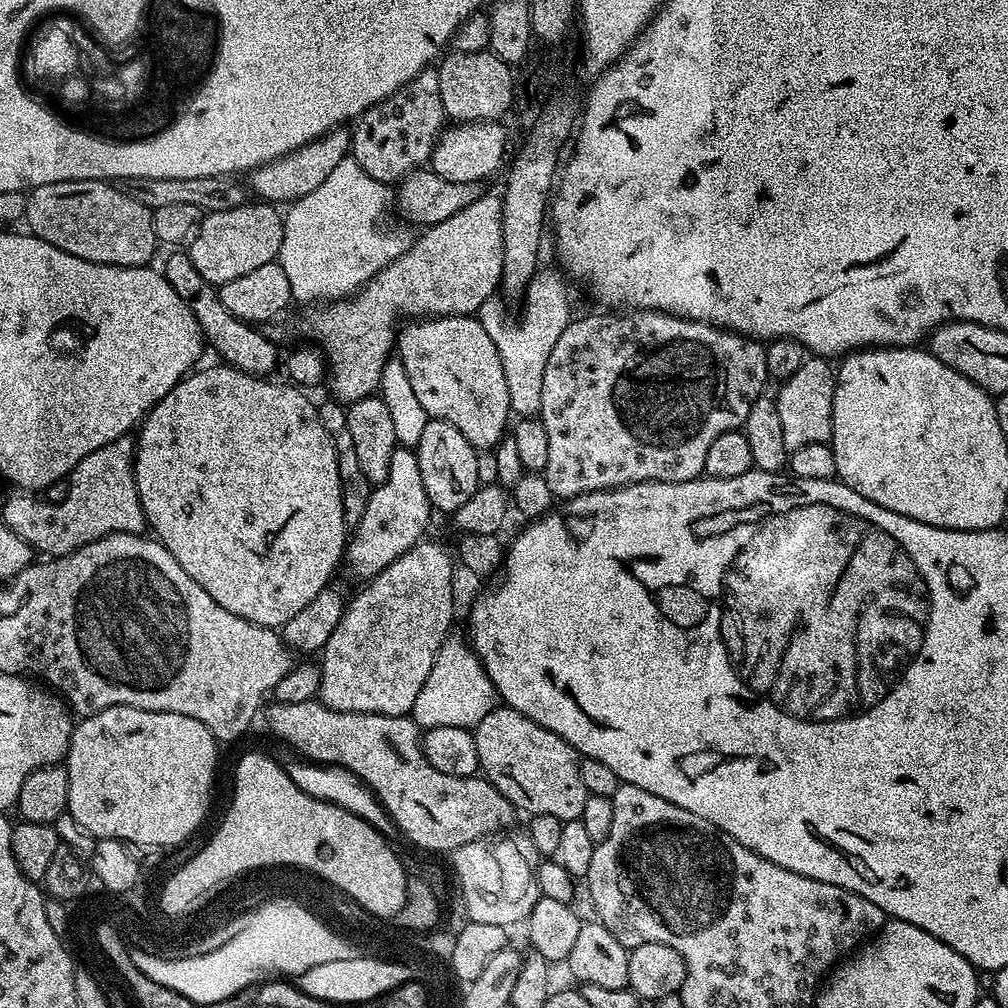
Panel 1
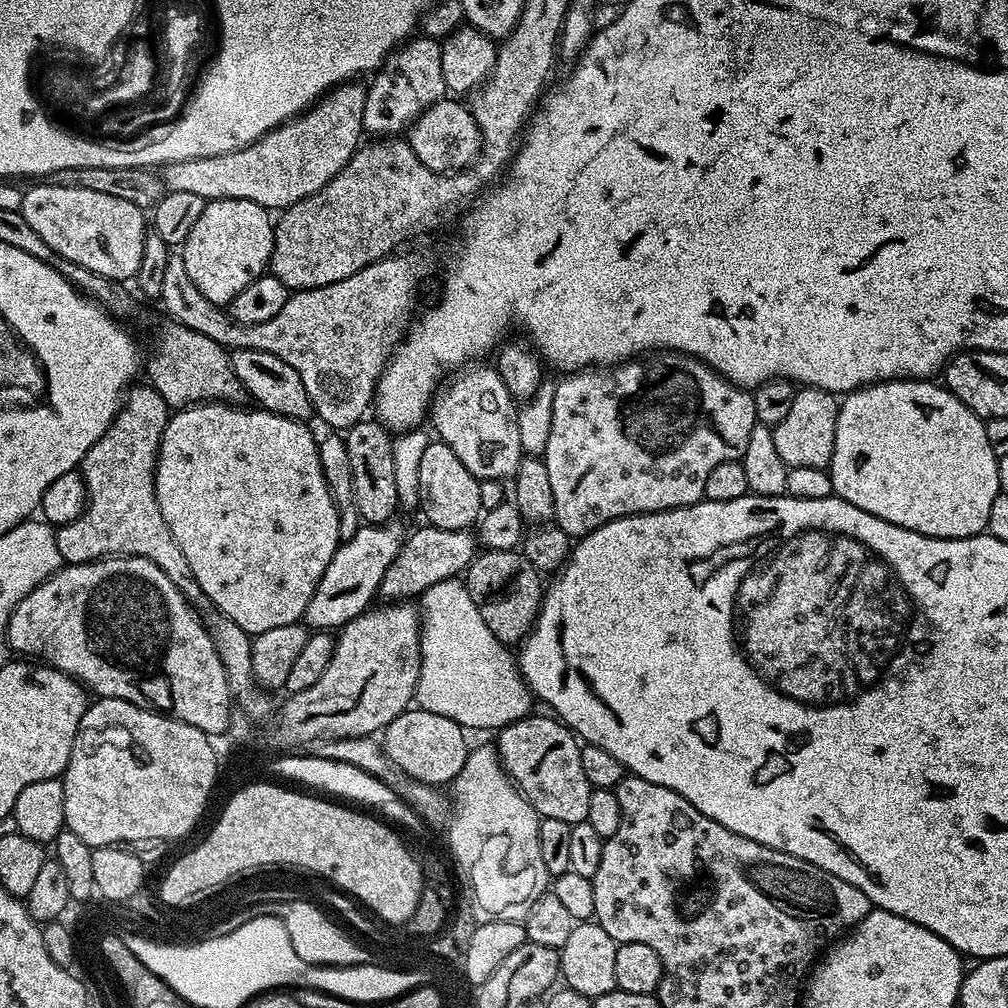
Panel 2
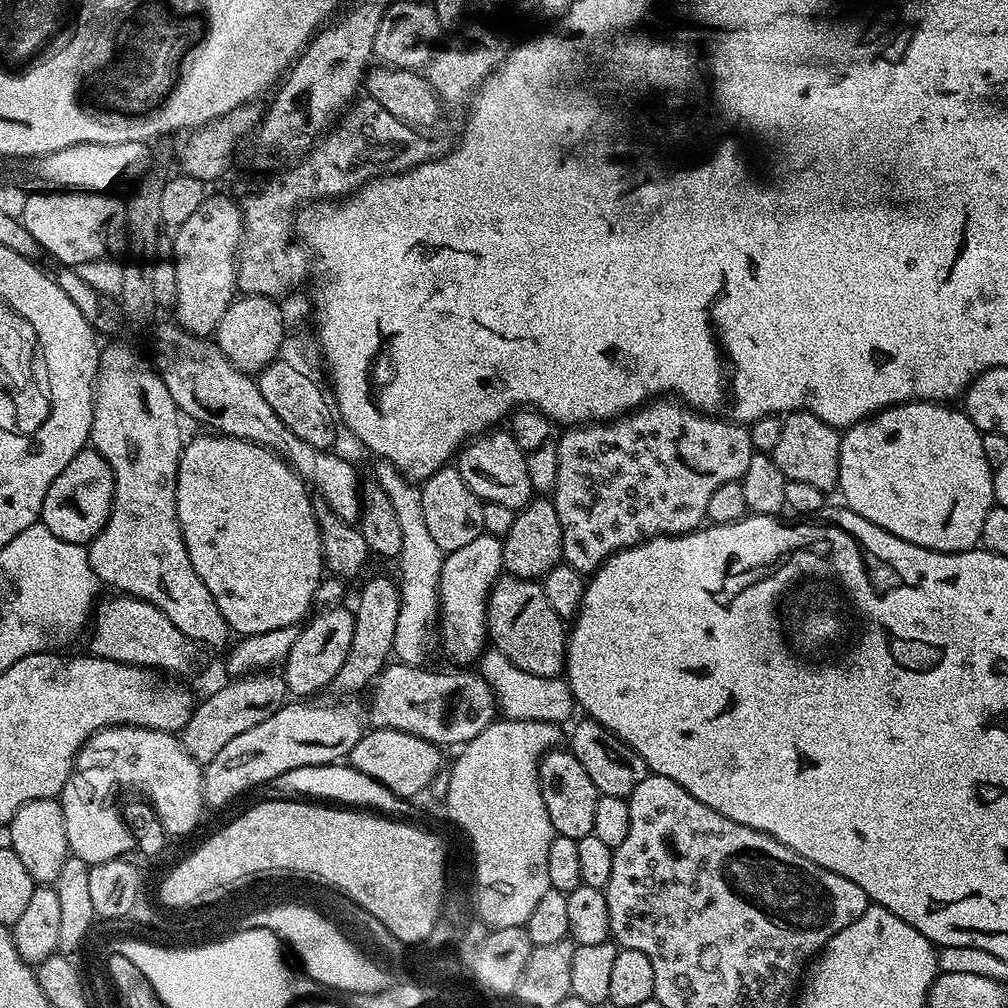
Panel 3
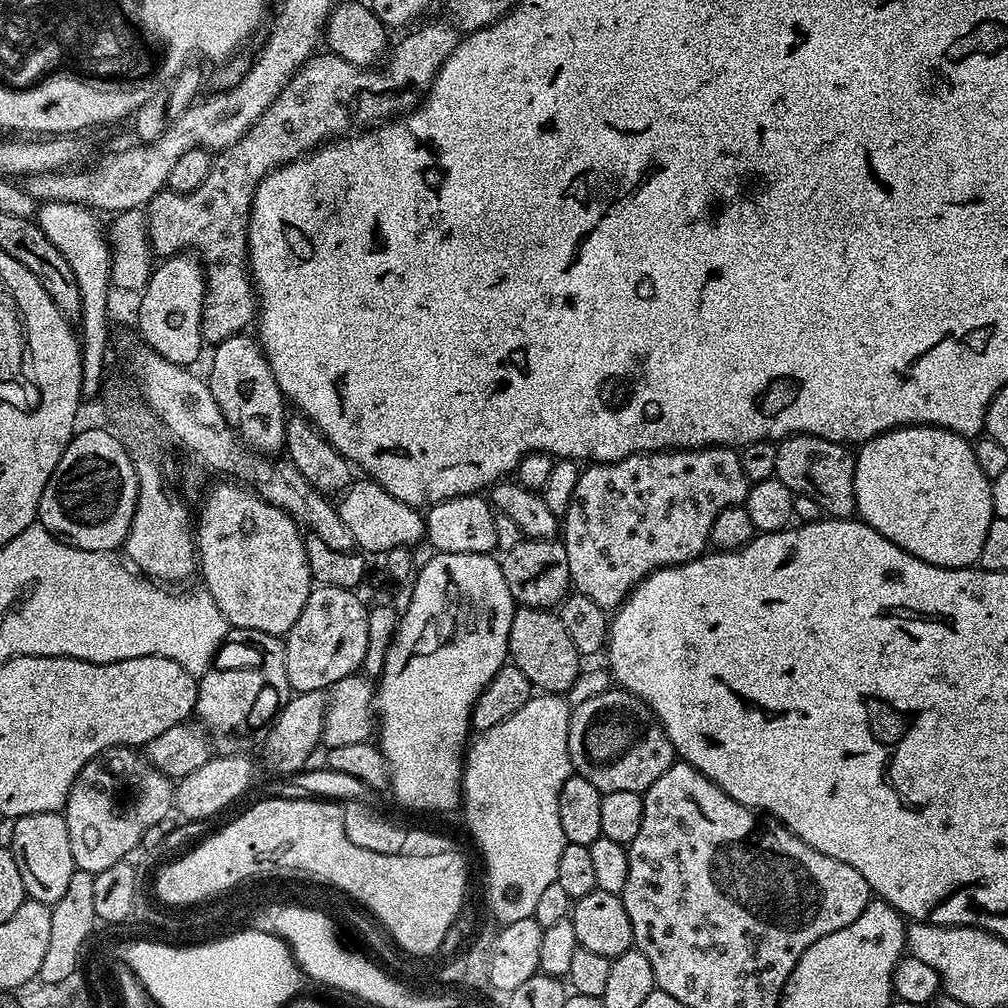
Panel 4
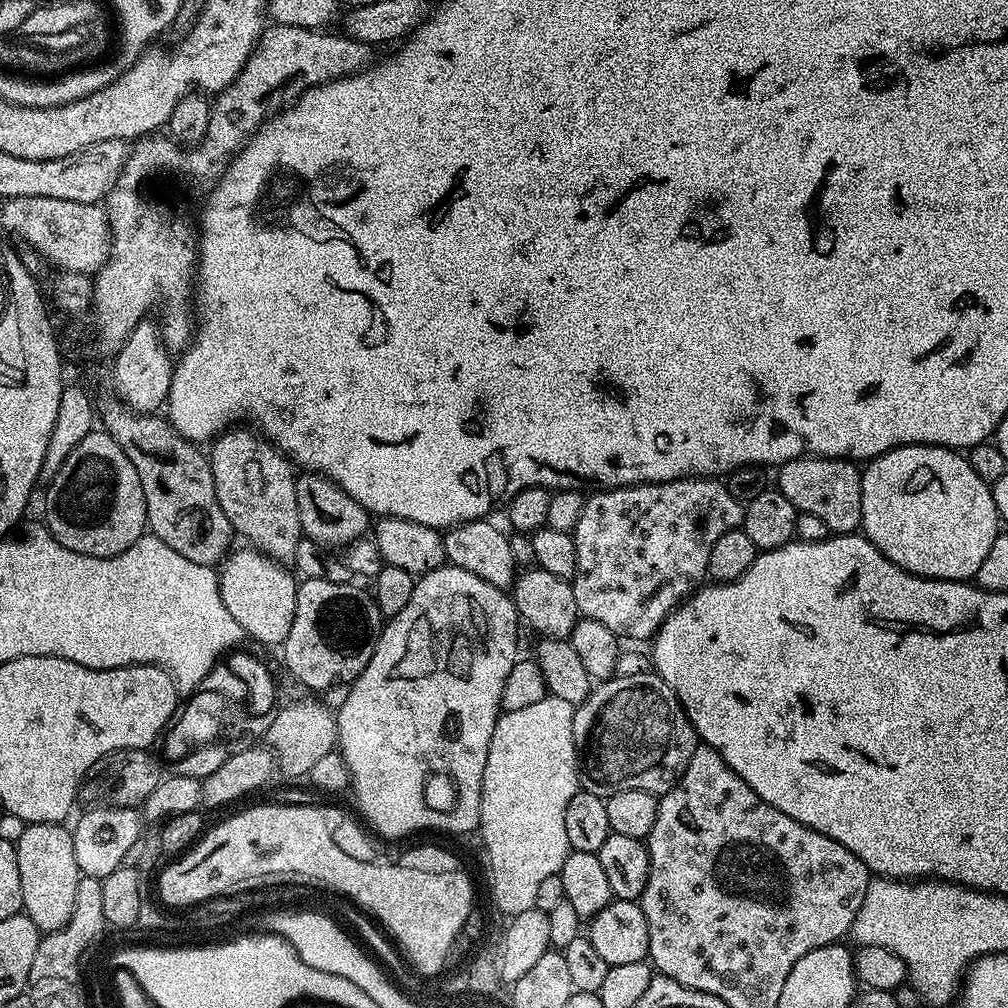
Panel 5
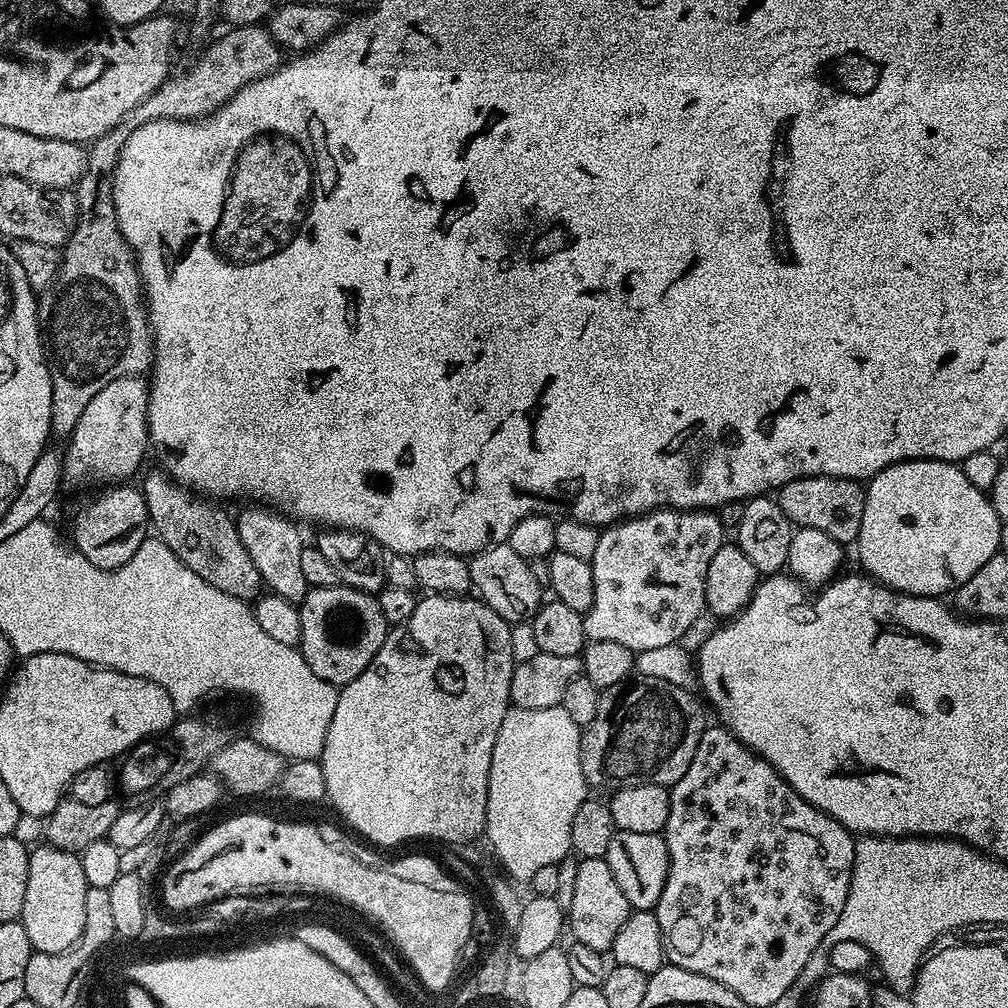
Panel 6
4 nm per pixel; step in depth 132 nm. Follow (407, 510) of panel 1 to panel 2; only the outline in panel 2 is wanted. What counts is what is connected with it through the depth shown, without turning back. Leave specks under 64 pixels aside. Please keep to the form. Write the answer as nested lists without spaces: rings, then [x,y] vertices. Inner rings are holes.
[[[363,525],[357,527],[352,535],[336,548],[313,596],[315,607],[336,608],[336,618],[340,624],[359,616],[371,605],[369,602],[379,591],[386,567],[395,560],[404,541],[402,532],[392,532],[384,526]]]

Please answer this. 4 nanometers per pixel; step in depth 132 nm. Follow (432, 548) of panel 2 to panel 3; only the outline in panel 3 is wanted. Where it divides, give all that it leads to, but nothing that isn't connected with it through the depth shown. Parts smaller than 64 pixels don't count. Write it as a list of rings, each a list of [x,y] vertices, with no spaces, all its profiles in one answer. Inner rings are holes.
[[[376,576],[364,584],[360,592],[360,601],[354,604],[354,642],[350,646],[350,654],[346,654],[346,662],[342,662],[342,670],[330,685],[340,698],[350,698],[355,691],[371,685],[379,676],[385,664],[389,663],[392,643],[401,631],[398,626],[398,610],[400,609],[400,585],[388,576]]]

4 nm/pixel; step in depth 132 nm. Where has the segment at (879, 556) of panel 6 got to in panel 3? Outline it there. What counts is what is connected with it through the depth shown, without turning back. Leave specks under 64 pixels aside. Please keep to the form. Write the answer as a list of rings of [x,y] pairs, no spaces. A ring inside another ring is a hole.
[[[910,400],[907,404],[894,404],[890,408],[882,408],[873,412],[849,428],[843,429],[840,437],[840,482],[839,495],[844,495],[843,503],[854,514],[866,518],[866,522],[874,522],[874,526],[882,526],[890,534],[902,538],[906,542],[914,542],[914,546],[922,546],[939,552],[965,552],[967,548],[974,548],[980,544],[982,522],[986,522],[986,514],[994,507],[992,494],[993,468],[986,462],[986,454],[982,451],[982,433],[974,426],[968,413],[959,407],[949,406],[944,402],[931,400]]]

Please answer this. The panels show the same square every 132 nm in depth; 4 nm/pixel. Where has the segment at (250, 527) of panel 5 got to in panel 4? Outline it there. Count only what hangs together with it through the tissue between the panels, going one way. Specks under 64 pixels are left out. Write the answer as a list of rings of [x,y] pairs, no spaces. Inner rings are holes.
[[[235,334],[211,349],[212,369],[206,373],[208,389],[218,402],[218,410],[226,422],[235,428],[249,448],[265,454],[276,454],[285,447],[284,426],[286,401],[270,370],[260,341],[255,335]]]

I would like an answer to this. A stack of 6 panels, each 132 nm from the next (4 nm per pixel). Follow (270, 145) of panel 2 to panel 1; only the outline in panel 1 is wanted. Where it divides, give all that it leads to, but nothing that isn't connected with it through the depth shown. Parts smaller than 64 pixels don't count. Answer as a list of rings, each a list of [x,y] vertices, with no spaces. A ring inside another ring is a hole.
[[[347,131],[327,132],[306,146],[281,156],[279,160],[271,160],[269,164],[252,169],[250,173],[250,179],[253,180],[253,184],[250,184],[251,191],[255,195],[257,192],[260,195],[257,197],[264,202],[297,200],[310,194],[310,190],[318,190],[318,186],[322,186],[322,182],[326,182],[326,177],[333,172],[334,166],[338,166],[338,162],[342,162],[349,152],[350,136]]]

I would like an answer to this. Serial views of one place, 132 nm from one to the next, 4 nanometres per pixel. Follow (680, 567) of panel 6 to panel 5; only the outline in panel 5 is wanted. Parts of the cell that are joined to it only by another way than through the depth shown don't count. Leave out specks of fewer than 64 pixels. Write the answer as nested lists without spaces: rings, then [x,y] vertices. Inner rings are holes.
[[[691,476],[685,480],[671,480],[661,484],[634,484],[630,488],[605,488],[591,493],[584,502],[582,518],[578,520],[576,531],[572,533],[572,541],[576,547],[576,574],[570,583],[574,590],[574,602],[578,606],[581,617],[585,620],[602,622],[617,637],[629,636],[632,640],[651,641],[660,631],[665,618],[683,604],[686,597],[693,591],[694,586],[705,583],[708,576],[708,563],[710,562],[710,550],[714,550],[714,542],[722,538],[732,528],[741,527],[744,523],[745,505],[737,500],[734,494],[730,494],[727,483],[723,479],[710,476]]]

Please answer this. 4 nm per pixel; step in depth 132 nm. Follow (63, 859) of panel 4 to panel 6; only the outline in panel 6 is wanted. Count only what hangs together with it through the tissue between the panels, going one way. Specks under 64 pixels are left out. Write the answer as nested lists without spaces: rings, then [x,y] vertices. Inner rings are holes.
[[[44,842],[28,854],[26,902],[22,902],[19,923],[26,930],[33,949],[46,954],[70,950],[82,938],[86,926],[86,874],[82,874],[79,855]],[[41,847],[41,848],[40,848]]]

